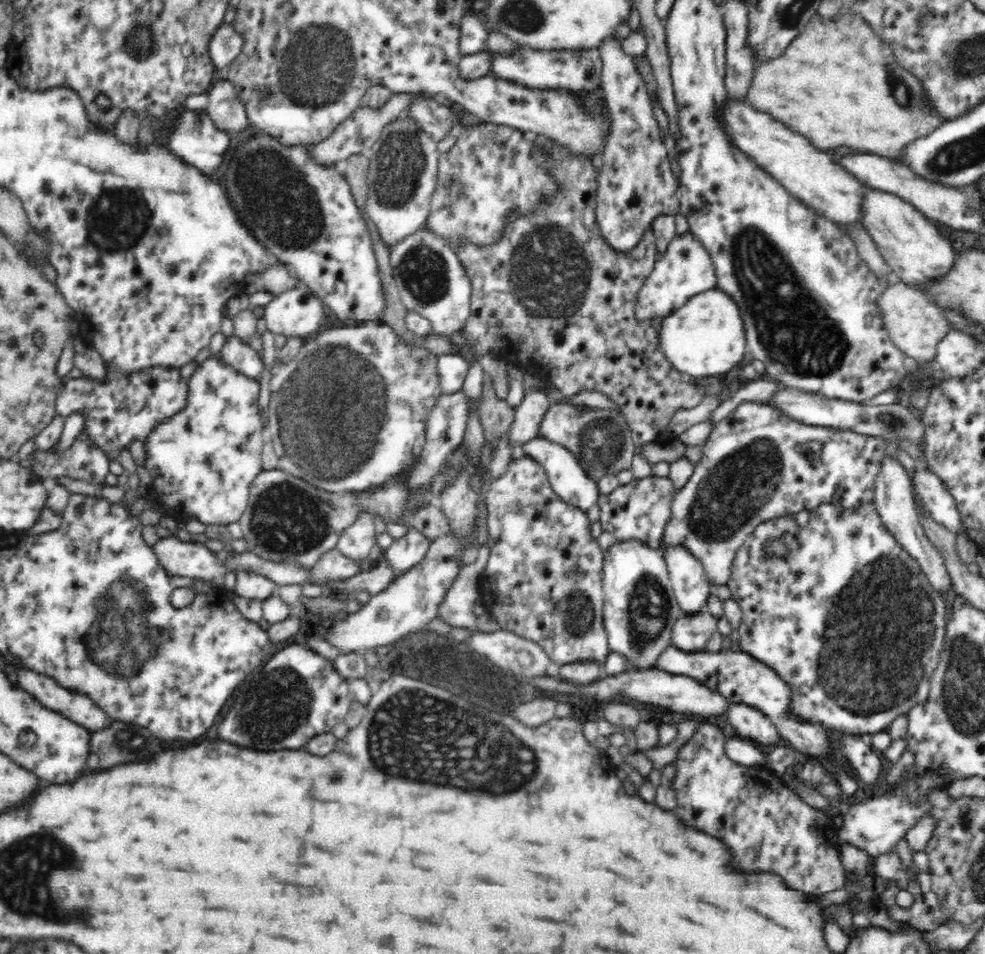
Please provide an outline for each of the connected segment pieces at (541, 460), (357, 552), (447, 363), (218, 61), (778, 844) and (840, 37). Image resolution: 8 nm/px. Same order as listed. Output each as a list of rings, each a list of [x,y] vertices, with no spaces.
[[[536,436],[518,443],[516,450],[520,456],[530,457],[544,467],[551,487],[566,504],[579,508],[585,513],[594,504],[597,504],[602,495],[599,491],[597,479],[594,479],[586,472],[584,465],[581,464],[579,455],[566,448],[565,445],[550,442],[540,436]]]
[[[364,516],[345,530],[345,534],[338,541],[337,549],[360,568],[366,560],[368,561],[367,558],[376,544],[376,537],[374,521]]]
[[[462,353],[434,355],[439,386],[443,394],[458,392],[468,377],[471,362]]]
[[[231,24],[220,25],[208,40],[206,48],[210,66],[215,69],[229,66],[230,62],[234,60],[234,56],[238,56],[241,44],[242,39],[235,34]]]
[[[703,723],[696,736],[678,750],[674,761],[674,778],[668,783],[677,805],[674,815],[684,827],[700,830],[724,844],[730,852],[730,868],[738,874],[776,874],[784,880],[786,888],[802,892],[810,902],[816,902],[824,892],[842,889],[846,873],[839,860],[841,840],[835,825],[824,811],[812,808],[794,788],[785,783],[784,776],[776,774],[768,766],[744,766],[730,760],[726,754],[729,732]]]
[[[846,8],[829,16],[822,16],[818,11],[806,28],[778,52],[778,56],[758,55],[743,94],[744,101],[754,109],[767,113],[783,127],[804,136],[807,143],[819,151],[844,146],[894,158],[902,146],[926,137],[940,124],[933,116],[924,115],[920,91],[918,79],[900,66],[890,42],[879,35],[864,15]]]

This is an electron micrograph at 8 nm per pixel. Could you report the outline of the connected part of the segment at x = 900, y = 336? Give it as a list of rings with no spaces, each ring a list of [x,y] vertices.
[[[905,282],[886,283],[880,296],[876,299],[882,322],[894,344],[906,355],[917,361],[935,358],[936,344],[950,326],[945,313],[934,303],[927,302],[922,292]]]

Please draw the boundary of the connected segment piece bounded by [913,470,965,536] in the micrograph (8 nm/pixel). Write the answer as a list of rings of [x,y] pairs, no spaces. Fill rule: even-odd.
[[[917,470],[913,486],[914,492],[921,497],[925,504],[924,508],[928,510],[928,516],[934,522],[953,535],[965,534],[964,521],[960,516],[956,499],[936,474]]]

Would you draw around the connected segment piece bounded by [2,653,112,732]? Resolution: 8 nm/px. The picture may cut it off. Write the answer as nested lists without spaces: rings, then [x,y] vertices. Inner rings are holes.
[[[12,653],[6,654],[2,657],[4,666],[8,670],[13,670],[16,672],[17,684],[24,688],[26,692],[29,692],[32,696],[35,696],[40,700],[42,704],[46,704],[50,710],[54,710],[59,714],[62,714],[67,720],[73,721],[75,724],[88,728],[88,731],[98,730],[102,726],[110,725],[112,720],[106,718],[106,714],[103,710],[90,698],[86,693],[76,692],[62,686],[54,677],[48,676],[46,673],[36,672],[32,668],[28,668],[24,660],[21,657],[16,657]]]

